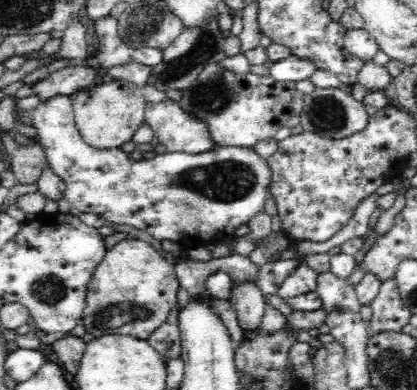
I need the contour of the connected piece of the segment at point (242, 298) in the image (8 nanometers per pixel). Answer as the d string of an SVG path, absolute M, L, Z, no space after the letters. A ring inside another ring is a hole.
M254 281L233 285L230 304L237 313L242 332L260 327L266 304L263 296L263 292Z

